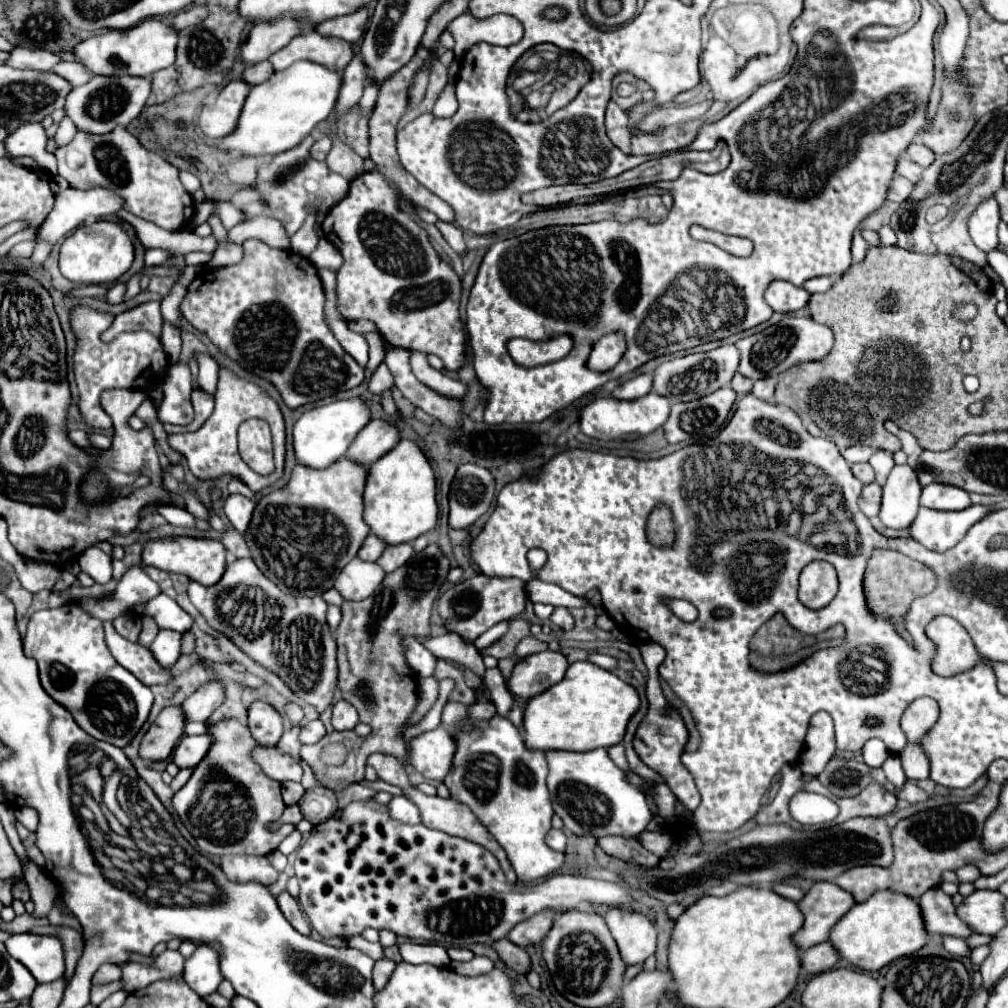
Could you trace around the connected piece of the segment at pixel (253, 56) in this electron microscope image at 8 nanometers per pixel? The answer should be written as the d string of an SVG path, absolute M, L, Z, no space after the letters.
M286 14L286 18L280 18L278 22L254 24L248 40L240 44L240 58L246 64L258 64L262 60L268 60L270 54L286 46L286 42L290 42L290 38L298 34L300 26L296 18L290 18L290 14Z

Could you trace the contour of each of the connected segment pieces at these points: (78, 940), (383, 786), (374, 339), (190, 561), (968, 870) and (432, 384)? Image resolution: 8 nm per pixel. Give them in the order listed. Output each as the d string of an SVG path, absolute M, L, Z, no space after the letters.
M32 926L30 932L34 934L46 934L46 936L56 936L58 940L62 940L64 946L64 956L66 956L66 978L70 980L74 974L74 966L82 954L82 934L68 928L68 926Z
M377 779L376 781L373 781L373 782L362 780L359 782L359 784L370 787L377 792L379 791L390 792L390 794L394 794L394 796L396 796L396 794L398 794L398 796L402 794L402 792L400 792L400 788L394 788L393 785L390 785L380 779Z
M368 332L368 334L364 334L364 338L368 340L368 346L370 346L370 360L366 364L366 370L374 372L380 366L380 362L384 360L384 340L376 332Z
M172 536L172 538L156 538L144 544L142 562L146 566L154 566L158 570L170 574L184 574L204 586L212 586L222 578L222 570L226 568L226 548L222 542L214 538L192 538L192 536Z
M974 864L962 866L960 870L956 870L956 874L958 874L958 878L960 878L962 882L974 882L976 878L980 878L980 876L982 876L982 872L978 870L978 866L974 866Z
M412 352L410 356L410 364L412 364L412 372L414 376L424 384L428 386L430 390L446 396L446 398L454 398L454 400L460 400L466 392L466 386L458 380L452 380L448 378L444 372L438 372L434 370L428 362L426 362L426 354L420 354L420 352Z

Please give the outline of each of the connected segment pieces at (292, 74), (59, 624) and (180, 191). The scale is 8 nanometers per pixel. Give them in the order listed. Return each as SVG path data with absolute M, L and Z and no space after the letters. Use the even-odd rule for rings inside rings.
M296 62L294 66L290 66L286 70L274 72L266 82L250 88L250 94L244 102L236 128L228 136L218 140L216 146L224 152L238 152L240 156L276 156L280 152L286 152L286 150L298 146L314 130L314 126L322 120L326 120L328 114L332 112L336 98L338 98L340 80L342 80L342 74L330 72L324 66L318 66L314 62Z
M72 600L62 604L60 608L52 610L40 610L34 612L28 622L28 632L24 636L24 652L32 656L38 662L40 670L40 682L42 688L60 702L76 720L76 724L88 732L92 738L114 744L118 748L124 748L134 734L140 730L140 726L146 722L152 706L152 692L148 686L138 682L134 674L130 674L126 668L122 668L114 656L110 654L106 642L104 642L104 628L102 622L94 616L90 616L80 602Z
M126 128L112 130L104 136L92 136L78 132L70 146L56 150L58 158L58 174L78 190L92 188L108 188L116 192L124 200L124 210L158 224L164 230L178 232L192 218L194 198L184 190L178 180L178 168L162 160L158 154L148 152L142 144L132 136L130 150L130 132ZM128 164L128 166L120 166Z

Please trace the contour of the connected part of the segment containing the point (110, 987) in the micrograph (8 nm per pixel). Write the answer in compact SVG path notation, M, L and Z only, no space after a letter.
M112 982L112 984L92 984L92 988L90 988L90 1002L92 1004L100 1004L104 998L108 998L110 994L114 994L116 990L118 990L118 986L122 986L120 982Z

